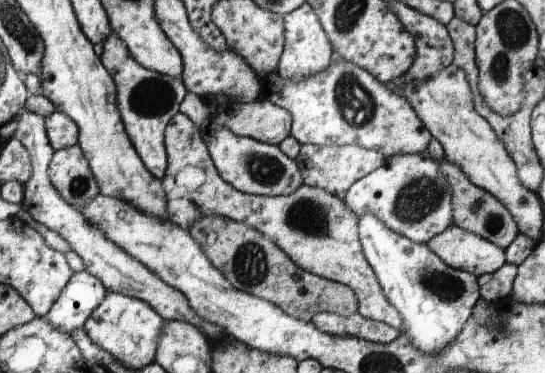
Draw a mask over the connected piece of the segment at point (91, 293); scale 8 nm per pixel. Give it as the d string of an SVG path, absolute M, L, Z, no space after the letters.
M86 270L74 272L58 301L42 318L56 330L71 335L74 330L84 327L106 294L101 279L91 276Z

